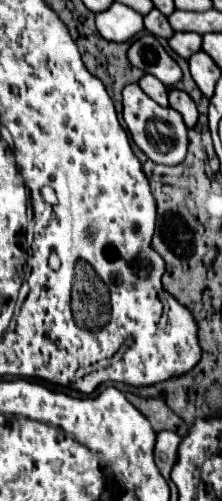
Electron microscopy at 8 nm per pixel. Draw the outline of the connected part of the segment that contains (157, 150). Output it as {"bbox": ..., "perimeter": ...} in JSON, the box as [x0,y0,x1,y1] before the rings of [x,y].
{"bbox":[122,84,186,166],"perimeter":[[[128,84],[122,90],[122,104],[124,104],[124,122],[136,142],[136,146],[156,164],[164,166],[176,166],[186,158],[186,126],[180,114],[172,108],[162,108],[158,106],[152,98],[148,98],[138,84]]]}

